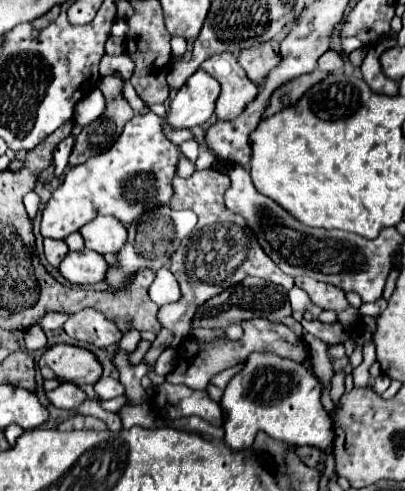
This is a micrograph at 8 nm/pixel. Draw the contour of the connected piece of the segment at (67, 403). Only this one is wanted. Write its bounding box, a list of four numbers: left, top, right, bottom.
[48,383,86,409]

